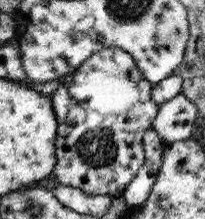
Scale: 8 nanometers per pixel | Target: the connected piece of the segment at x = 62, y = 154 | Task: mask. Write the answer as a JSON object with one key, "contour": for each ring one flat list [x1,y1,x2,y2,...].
{"contour":[[116,46,102,48,90,56,76,72,59,79,61,85,52,96,58,116,57,169,54,177,62,185,74,186,94,195,122,196,128,184,144,165,143,137,160,111,152,97,153,85,144,78,136,60,125,49]]}

